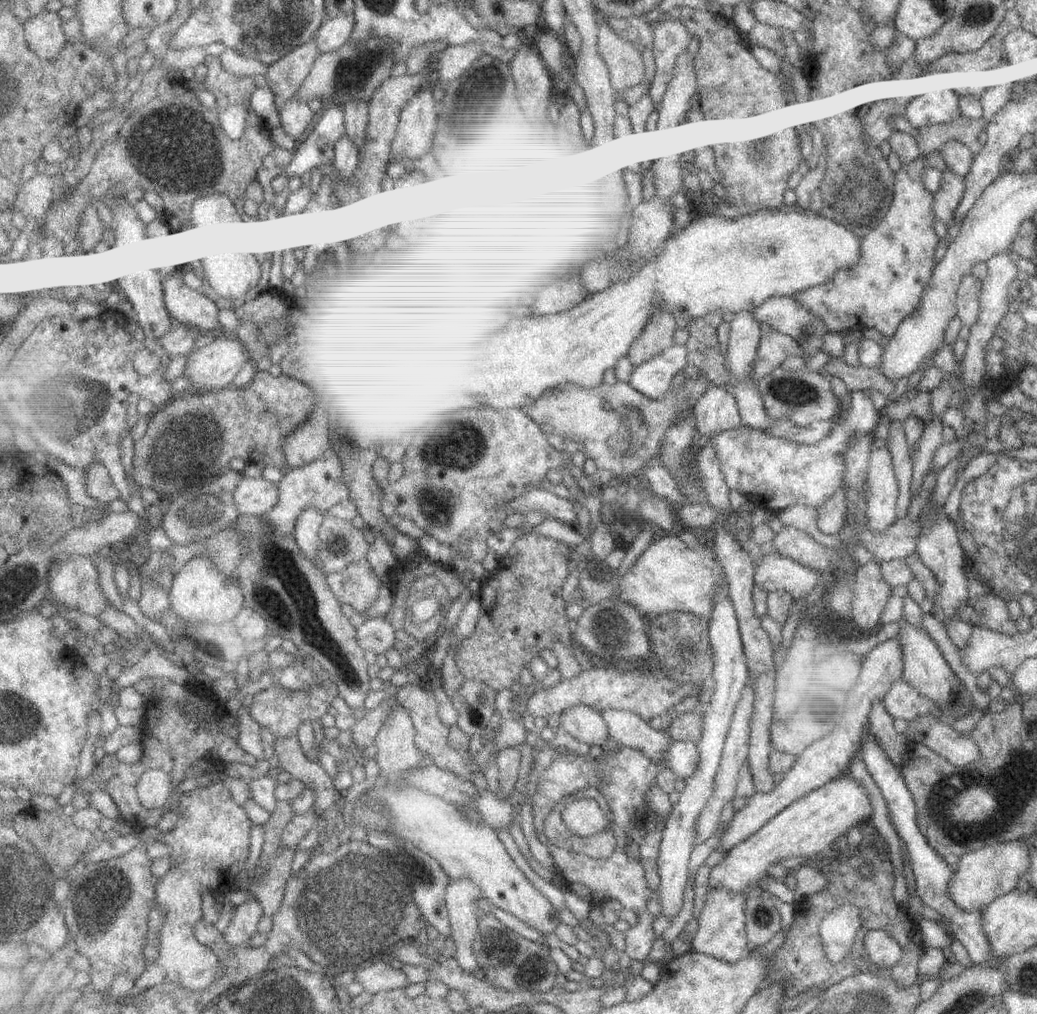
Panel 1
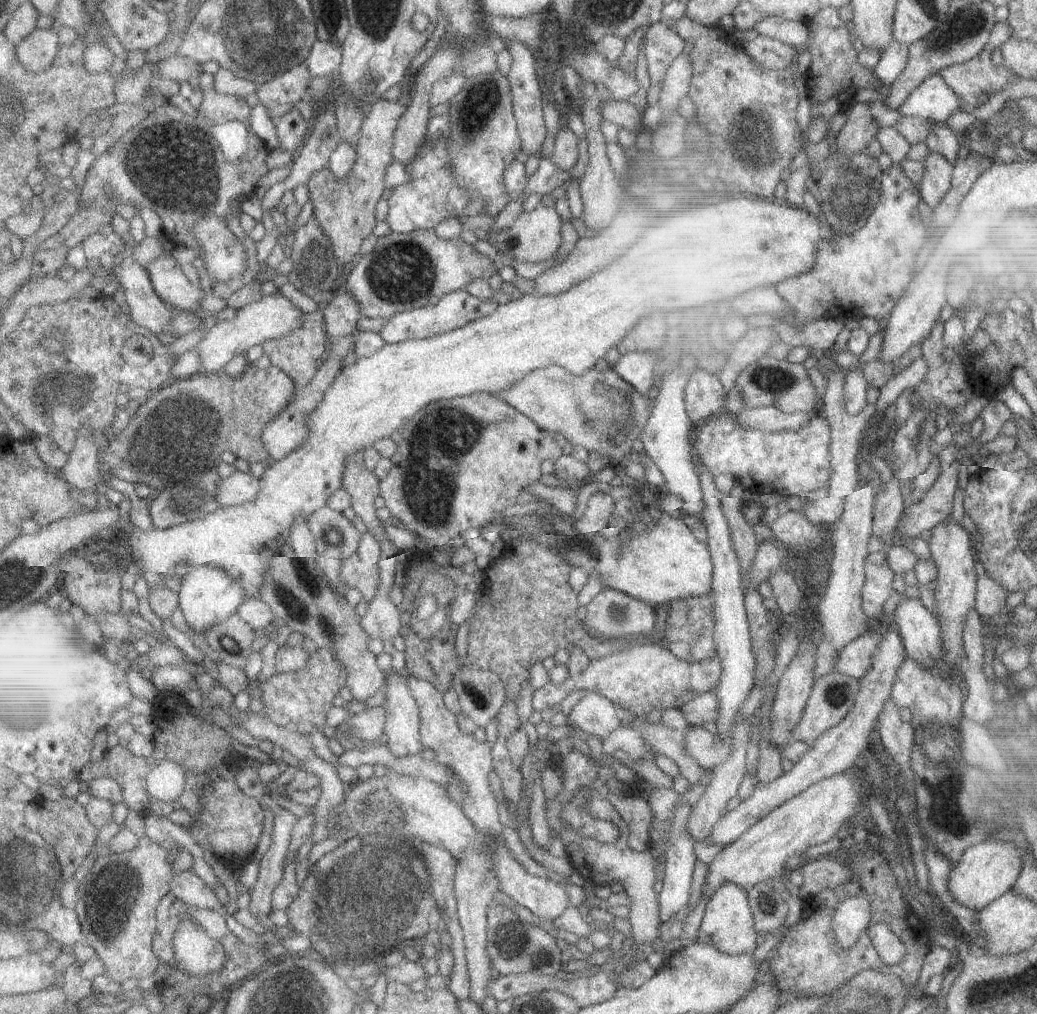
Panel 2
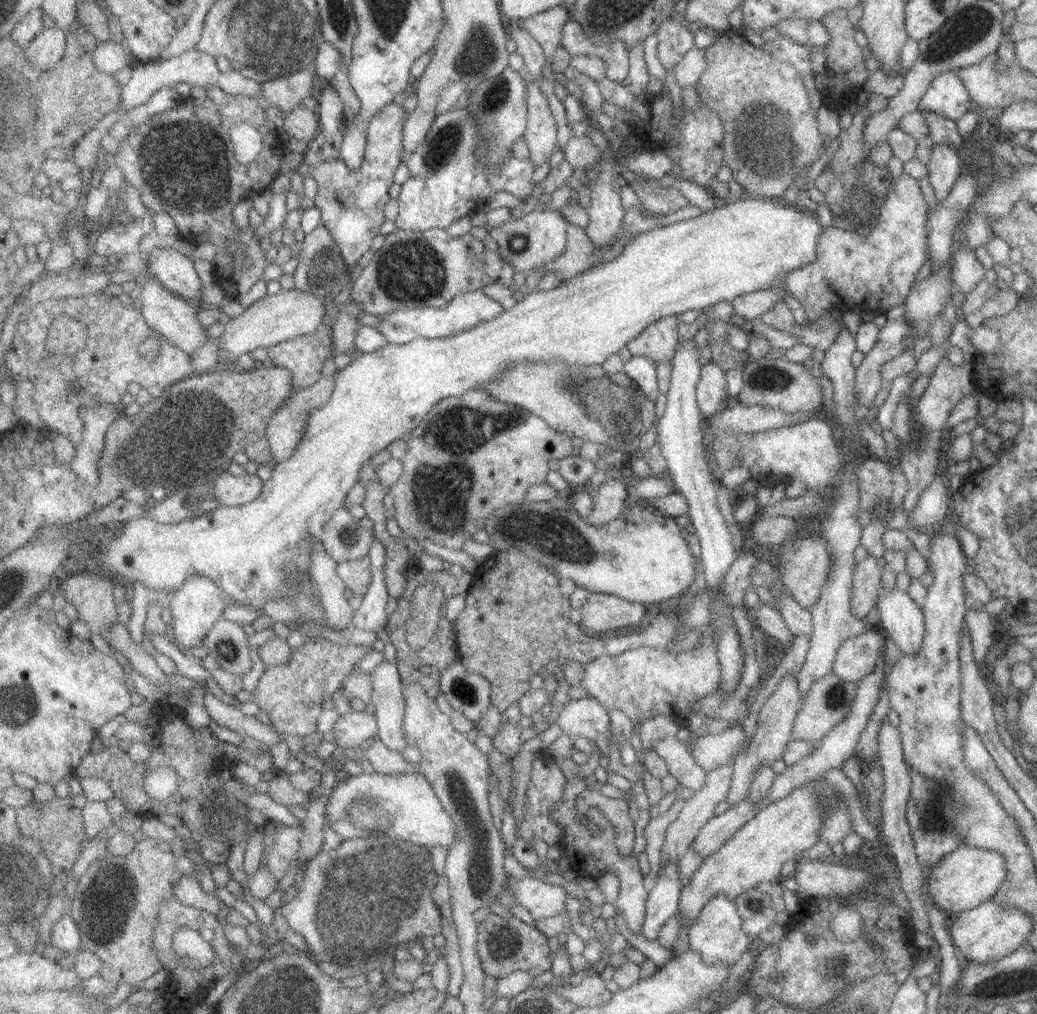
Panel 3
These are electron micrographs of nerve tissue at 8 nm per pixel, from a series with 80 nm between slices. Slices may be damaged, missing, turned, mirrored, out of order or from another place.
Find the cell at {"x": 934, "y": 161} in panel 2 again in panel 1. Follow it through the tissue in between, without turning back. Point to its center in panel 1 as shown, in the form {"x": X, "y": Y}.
{"x": 944, "y": 201}

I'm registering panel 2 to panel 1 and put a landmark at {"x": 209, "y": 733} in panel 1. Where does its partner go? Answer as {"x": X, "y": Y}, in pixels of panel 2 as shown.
{"x": 216, "y": 723}

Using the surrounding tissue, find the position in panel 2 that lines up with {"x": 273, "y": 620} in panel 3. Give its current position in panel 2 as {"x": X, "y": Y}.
{"x": 282, "y": 619}

